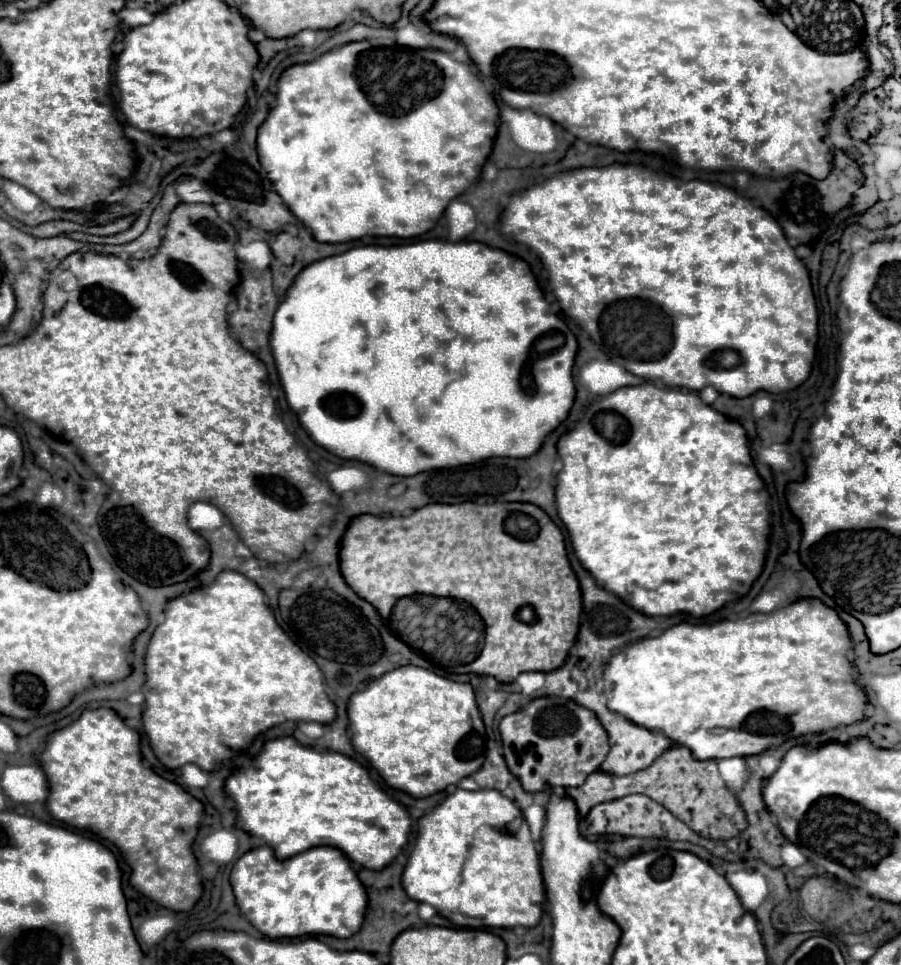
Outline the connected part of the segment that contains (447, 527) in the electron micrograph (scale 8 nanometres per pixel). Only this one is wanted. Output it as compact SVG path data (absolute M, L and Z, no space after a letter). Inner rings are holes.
M520 502L506 504L428 504L420 510L414 510L410 516L400 518L378 518L372 514L358 516L350 522L340 550L340 568L348 586L364 600L374 604L382 618L390 616L392 606L412 594L430 594L430 596L446 596L472 604L482 620L486 622L486 640L480 656L472 664L462 664L468 668L450 668L446 670L456 674L484 674L494 676L498 682L514 682L522 672L552 672L558 670L570 648L576 644L576 636L580 630L580 614L582 614L582 592L576 574L570 568L564 536L558 526L550 520L550 516L534 506ZM514 514L526 514L536 520L538 534L530 540L520 540L506 530L506 520ZM520 606L530 606L534 610L534 620L520 620Z

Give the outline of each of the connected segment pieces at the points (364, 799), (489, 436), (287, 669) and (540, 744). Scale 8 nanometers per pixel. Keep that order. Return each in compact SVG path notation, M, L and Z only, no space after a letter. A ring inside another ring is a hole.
M276 738L266 742L264 750L248 770L240 770L226 780L226 794L236 802L236 826L270 844L280 860L306 852L314 846L334 846L356 866L382 870L404 850L414 824L410 812L378 788L360 762L340 752L312 750L298 744L294 738Z
M420 240L398 246L360 246L344 254L324 258L304 268L286 292L286 298L274 314L270 346L278 374L282 376L282 388L288 404L312 440L340 458L360 460L396 476L456 468L488 458L528 458L536 454L542 448L544 438L568 418L576 396L572 380L574 360L578 354L576 336L560 316L548 312L548 302L526 262L482 242Z
M224 570L218 574L216 582L212 586L206 588L198 588L192 594L184 594L176 600L172 600L166 608L166 620L164 624L160 624L154 634L152 640L148 644L148 652L146 652L146 684L142 688L144 696L146 696L146 710L144 710L144 730L148 734L148 740L152 744L154 754L158 756L158 760L166 766L166 768L180 768L188 762L198 764L202 770L212 772L218 764L224 762L224 758L230 758L232 754L244 752L250 748L250 744L254 742L254 738L282 722L318 722L318 724L330 724L336 720L336 706L334 702L328 698L326 694L326 684L324 684L324 674L320 672L318 664L298 646L294 644L288 634L276 624L276 618L272 614L272 610L266 604L266 596L262 592L262 588L248 580L244 574L234 572L234 570Z
M534 698L528 706L500 722L500 734L506 764L528 792L538 792L546 786L580 786L586 776L596 772L608 756L608 732L604 732L598 716L568 698ZM564 746L568 746L568 750L564 750ZM572 768L578 772L566 772Z

